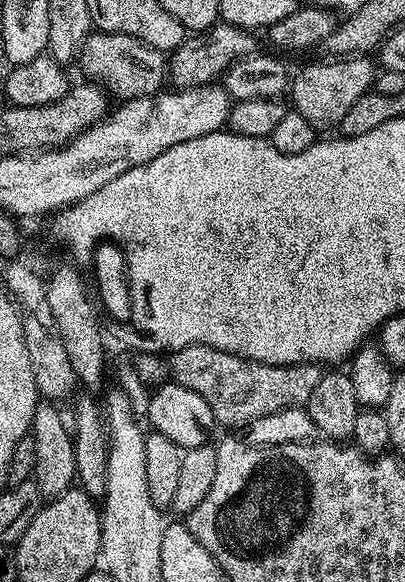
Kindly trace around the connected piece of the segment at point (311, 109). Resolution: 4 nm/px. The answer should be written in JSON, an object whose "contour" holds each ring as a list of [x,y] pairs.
{"contour":[[[335,56],[327,61],[331,62],[311,62],[301,67],[299,74],[297,70],[292,77],[289,87],[290,105],[316,128],[338,127],[345,112],[349,112],[349,108],[353,108],[353,104],[374,87],[377,73],[376,63],[367,56]]]}

